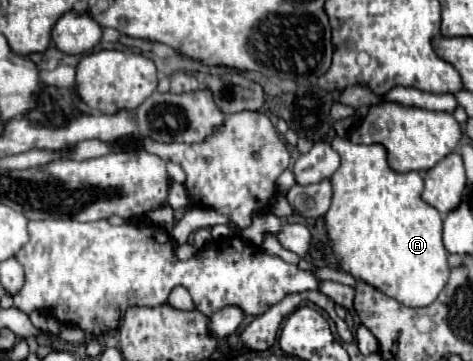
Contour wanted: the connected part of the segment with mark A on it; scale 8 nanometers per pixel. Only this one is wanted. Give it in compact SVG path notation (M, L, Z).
M335 136L331 148L341 156L341 166L331 176L333 202L325 214L327 236L339 258L339 266L361 278L363 282L383 290L383 294L403 302L405 306L429 306L445 288L449 278L447 250L441 240L441 214L421 200L423 178L419 172L399 174L387 164L387 150L381 144L353 144L347 138Z

